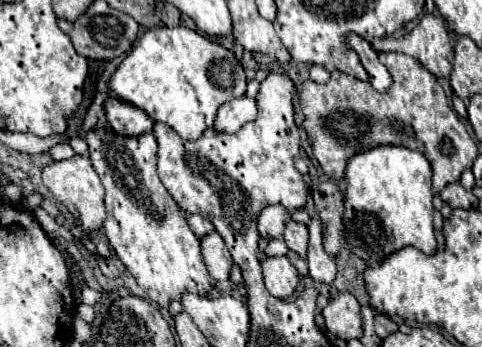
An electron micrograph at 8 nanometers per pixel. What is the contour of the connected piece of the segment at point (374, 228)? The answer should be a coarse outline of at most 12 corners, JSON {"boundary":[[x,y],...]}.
{"boundary":[[382,145],[348,161],[344,235],[374,267],[436,251],[432,167]]}

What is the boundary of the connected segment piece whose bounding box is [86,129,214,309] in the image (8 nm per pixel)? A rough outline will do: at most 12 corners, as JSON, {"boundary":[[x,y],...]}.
{"boundary":[[90,131],[104,235],[168,309],[214,287],[154,135]]}

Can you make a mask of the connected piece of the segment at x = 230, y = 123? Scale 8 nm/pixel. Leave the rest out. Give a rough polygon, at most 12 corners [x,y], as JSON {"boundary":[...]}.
{"boundary":[[238,97],[224,103],[212,129],[236,133],[256,119],[256,101]]}

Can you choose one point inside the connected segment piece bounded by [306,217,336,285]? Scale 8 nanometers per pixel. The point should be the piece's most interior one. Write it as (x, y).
(322, 267)

